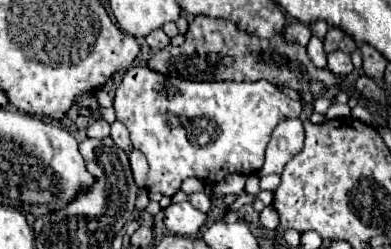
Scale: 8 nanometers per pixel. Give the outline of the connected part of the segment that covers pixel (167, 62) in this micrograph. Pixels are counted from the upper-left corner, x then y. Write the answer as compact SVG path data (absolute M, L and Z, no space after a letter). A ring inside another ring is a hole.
M195 16L195 20L189 24L185 44L183 46L169 44L165 50L159 50L157 54L151 56L147 60L147 66L159 74L195 82L269 80L271 84L291 88L299 94L311 92L313 96L319 96L343 82L343 78L331 74L329 70L323 68L317 70L315 64L309 60L307 50L301 44L287 42L281 34L275 34L271 40L261 40L257 36L237 30L237 26L229 20L213 20L207 16Z

